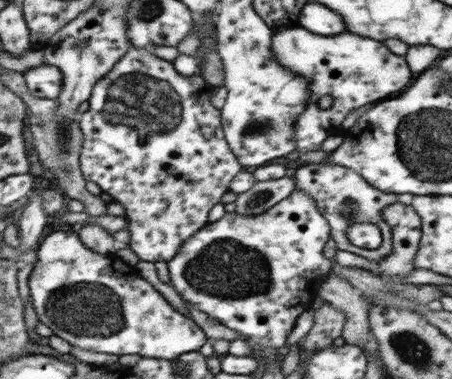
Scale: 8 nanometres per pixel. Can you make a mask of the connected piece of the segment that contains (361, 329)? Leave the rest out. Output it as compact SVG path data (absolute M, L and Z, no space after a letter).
M331 271L327 280L321 285L319 297L323 298L327 304L338 306L346 314L346 323L342 332L344 340L351 345L360 346L365 352L369 351L372 355L376 356L378 361L382 362L382 359L379 357L376 338L370 332L368 310L371 303L365 299L362 292L359 292L357 288L351 286L342 276Z

